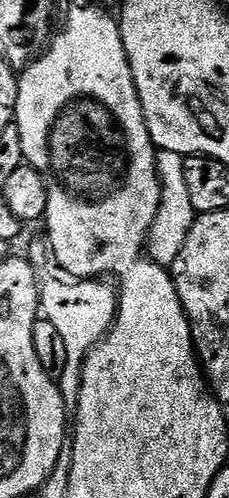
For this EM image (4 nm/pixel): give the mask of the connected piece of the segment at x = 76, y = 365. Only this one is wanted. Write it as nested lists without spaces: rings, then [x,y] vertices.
[[[79,279],[74,283],[67,283],[71,285],[47,285],[44,284],[41,289],[41,313],[42,316],[49,323],[53,323],[53,327],[57,327],[57,331],[61,334],[61,339],[65,343],[65,355],[69,359],[69,363],[65,363],[65,371],[61,371],[61,375],[57,379],[57,384],[60,393],[63,394],[63,401],[67,404],[68,410],[74,411],[79,408],[79,392],[81,391],[81,383],[83,382],[83,363],[87,360],[87,356],[90,355],[91,350],[107,336],[109,330],[111,330],[111,324],[115,322],[115,314],[119,307],[119,298],[117,296],[117,289],[114,284],[106,285],[108,282],[103,279]]]

